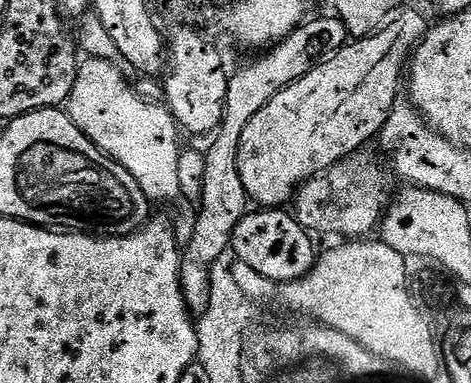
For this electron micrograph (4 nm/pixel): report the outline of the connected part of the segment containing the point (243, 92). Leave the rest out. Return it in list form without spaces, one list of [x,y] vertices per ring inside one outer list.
[[[337,16],[329,17],[323,20],[322,30],[299,29],[296,34],[298,42],[278,42],[265,52],[251,57],[254,58],[251,62],[244,63],[230,75],[222,123],[213,135],[214,143],[206,150],[206,167],[202,170],[202,206],[197,207],[196,232],[182,250],[182,291],[191,315],[205,315],[209,308],[210,270],[224,250],[232,246],[236,224],[240,224],[248,212],[244,180],[240,180],[238,171],[240,136],[244,136],[244,128],[248,128],[252,116],[256,116],[256,112],[260,112],[260,108],[264,108],[276,92],[288,88],[288,84],[300,80],[300,76],[308,73],[313,66],[347,45],[346,25]]]

